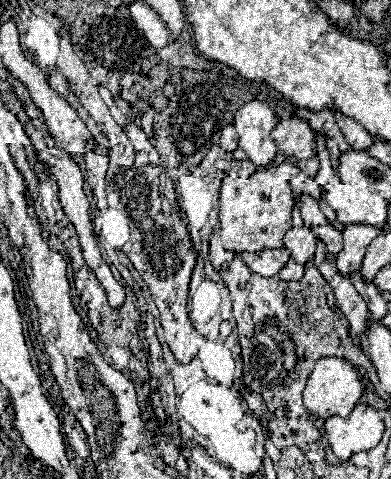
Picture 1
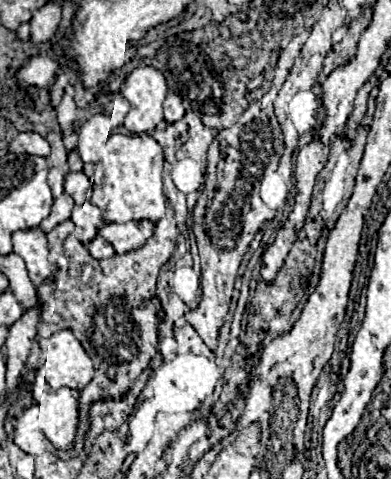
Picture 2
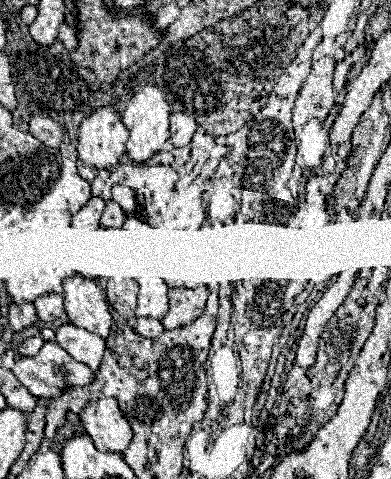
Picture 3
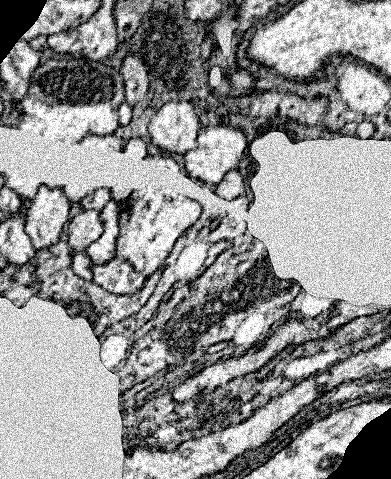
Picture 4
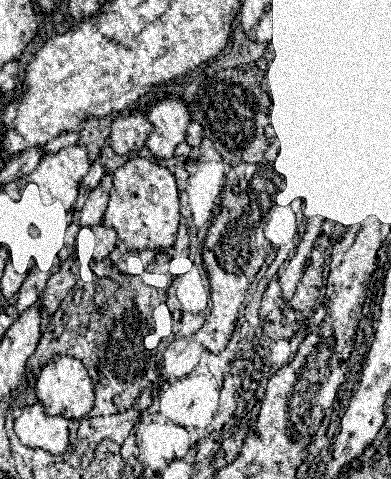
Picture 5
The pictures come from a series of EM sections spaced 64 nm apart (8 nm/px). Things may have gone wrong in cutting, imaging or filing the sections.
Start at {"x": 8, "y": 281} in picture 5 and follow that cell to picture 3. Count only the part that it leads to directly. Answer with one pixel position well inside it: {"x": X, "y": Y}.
{"x": 50, "y": 306}

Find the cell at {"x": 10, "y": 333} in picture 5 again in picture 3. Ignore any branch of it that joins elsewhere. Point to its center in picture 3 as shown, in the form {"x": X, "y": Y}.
{"x": 0, "y": 439}

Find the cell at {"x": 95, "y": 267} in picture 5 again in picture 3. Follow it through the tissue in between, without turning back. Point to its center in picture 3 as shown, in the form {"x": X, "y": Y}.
{"x": 145, "y": 327}

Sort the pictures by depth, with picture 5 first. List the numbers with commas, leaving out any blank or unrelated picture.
5, 1, 2, 4, 3

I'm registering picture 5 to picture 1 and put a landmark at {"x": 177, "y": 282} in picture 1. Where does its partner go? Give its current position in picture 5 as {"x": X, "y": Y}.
{"x": 223, "y": 281}

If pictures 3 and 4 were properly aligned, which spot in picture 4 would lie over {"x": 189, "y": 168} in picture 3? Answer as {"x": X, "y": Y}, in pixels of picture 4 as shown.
{"x": 210, "y": 231}

